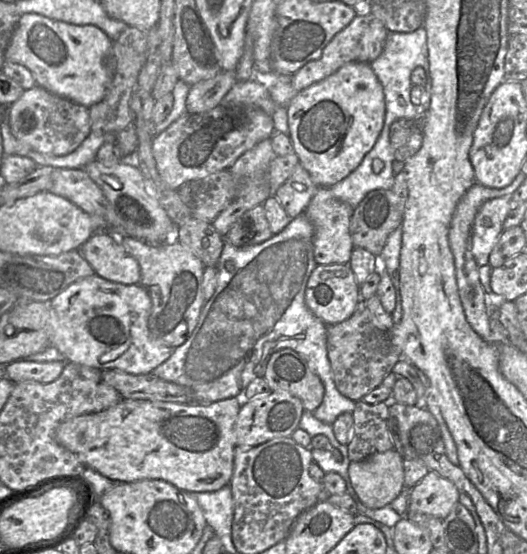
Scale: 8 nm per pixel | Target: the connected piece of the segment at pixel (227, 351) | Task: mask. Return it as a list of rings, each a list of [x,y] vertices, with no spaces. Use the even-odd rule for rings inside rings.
[[[301,214],[290,220],[288,225],[268,240],[246,247],[235,247],[225,241],[217,268],[217,285],[211,298],[202,307],[198,322],[190,337],[181,346],[173,349],[171,356],[151,374],[158,378],[189,388],[194,395],[194,403],[210,404],[220,400],[241,397],[247,385],[256,378],[264,376],[267,363],[273,353],[282,349],[292,349],[302,356],[310,370],[315,373],[324,385],[324,397],[320,406],[314,411],[304,411],[299,428],[311,437],[318,434],[329,439],[332,448],[340,451],[341,461],[336,461],[332,452],[325,449],[311,449],[313,461],[324,473],[338,473],[346,482],[346,492],[356,501],[358,513],[393,528],[401,517],[390,505],[371,509],[364,506],[357,498],[348,476],[350,460],[347,445],[341,444],[334,436],[331,424],[343,413],[352,413],[356,402],[343,396],[336,388],[333,372],[328,359],[326,324],[317,318],[306,306],[305,290],[309,277],[316,268],[314,259],[314,227],[308,218]]]

